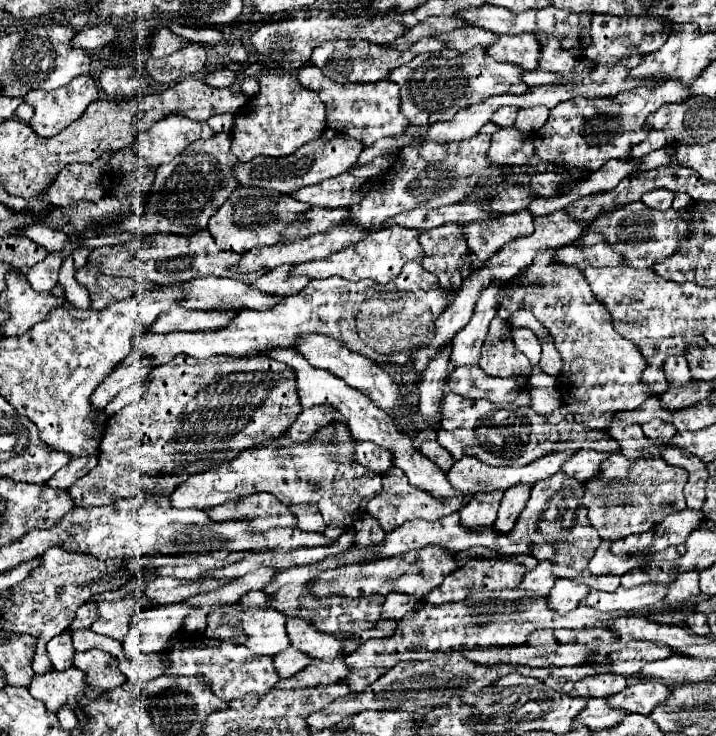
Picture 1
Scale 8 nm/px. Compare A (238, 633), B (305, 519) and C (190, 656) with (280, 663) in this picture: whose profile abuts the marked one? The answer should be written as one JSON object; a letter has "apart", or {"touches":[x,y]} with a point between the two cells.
{"A":{"touches":[281,650]},"B":"apart","C":{"touches":[275,668]}}

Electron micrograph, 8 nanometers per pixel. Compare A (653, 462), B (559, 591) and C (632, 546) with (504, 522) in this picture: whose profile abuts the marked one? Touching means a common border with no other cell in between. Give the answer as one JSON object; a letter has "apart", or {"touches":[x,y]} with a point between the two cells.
{"A":"apart","B":"apart","C":"apart"}

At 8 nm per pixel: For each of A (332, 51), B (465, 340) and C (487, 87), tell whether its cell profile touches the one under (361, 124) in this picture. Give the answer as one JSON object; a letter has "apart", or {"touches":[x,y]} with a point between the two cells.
{"A":{"touches":[344,82]},"B":"apart","C":{"touches":[399,99]}}

